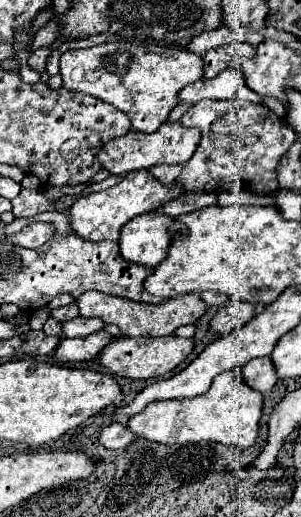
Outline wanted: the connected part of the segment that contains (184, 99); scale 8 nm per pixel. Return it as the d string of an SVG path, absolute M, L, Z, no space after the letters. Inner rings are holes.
M226 67L214 79L200 79L186 85L178 93L178 101L182 105L194 105L202 99L236 99L240 83L242 83L242 73L234 67Z

